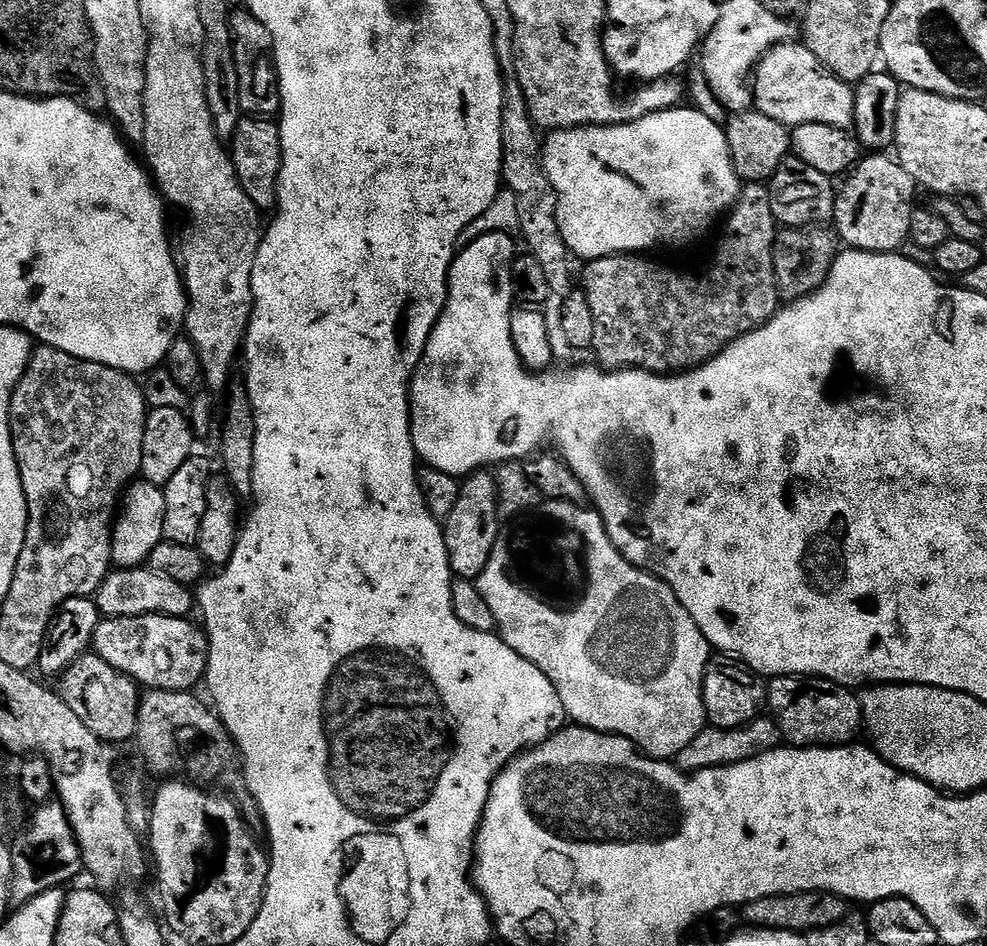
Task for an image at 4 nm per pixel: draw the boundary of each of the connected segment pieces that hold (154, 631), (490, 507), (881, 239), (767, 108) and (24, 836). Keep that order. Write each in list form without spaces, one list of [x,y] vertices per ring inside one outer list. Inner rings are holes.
[[[142,614],[134,618],[101,619],[100,625],[94,630],[92,648],[115,670],[128,675],[145,689],[166,690],[167,692],[187,692],[195,689],[196,683],[205,679],[208,671],[208,634],[199,623],[191,624],[191,619],[183,616],[163,616],[162,614]]]
[[[488,470],[472,473],[461,483],[458,503],[442,524],[453,577],[474,582],[480,577],[482,570],[486,570],[486,562],[490,562],[490,554],[502,536],[496,516],[498,517],[498,501],[495,475]]]
[[[888,154],[865,155],[857,163],[856,167],[847,173],[844,182],[844,185],[842,183],[839,185],[836,194],[834,228],[838,233],[839,239],[843,243],[845,240],[848,243],[845,245],[857,252],[896,252],[903,249],[908,240],[910,218],[914,207],[912,199],[915,198],[916,192],[918,193],[918,185],[916,181],[910,178],[910,174],[906,174],[906,170],[900,165],[900,161]]]
[[[802,42],[775,44],[756,65],[752,81],[755,111],[782,122],[790,130],[806,122],[822,122],[845,130],[856,122],[853,85],[837,76]]]
[[[49,799],[39,805],[35,811],[32,816],[32,828],[26,829],[17,838],[16,844],[11,845],[12,885],[8,898],[13,909],[30,903],[34,898],[38,898],[38,894],[44,894],[46,890],[71,885],[73,883],[71,880],[79,872],[85,871],[84,859],[80,857],[76,835],[59,799]]]

